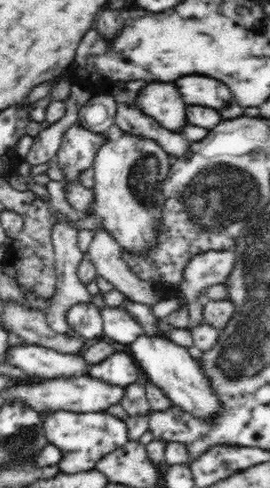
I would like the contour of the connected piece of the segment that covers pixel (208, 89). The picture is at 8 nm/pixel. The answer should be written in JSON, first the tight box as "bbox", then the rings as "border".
{"bbox":[176,75,244,119],"border":[[[200,75],[180,77],[176,81],[176,87],[180,89],[188,105],[212,107],[220,111],[222,119],[234,119],[244,115],[244,109],[234,101],[230,89],[210,77],[200,77]]]}

